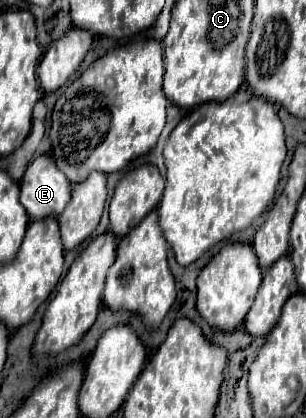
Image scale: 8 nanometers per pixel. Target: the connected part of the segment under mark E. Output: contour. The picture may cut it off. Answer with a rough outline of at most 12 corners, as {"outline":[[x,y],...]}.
{"outline":[[50,155],[28,165],[20,201],[30,219],[60,215],[70,181]]}

